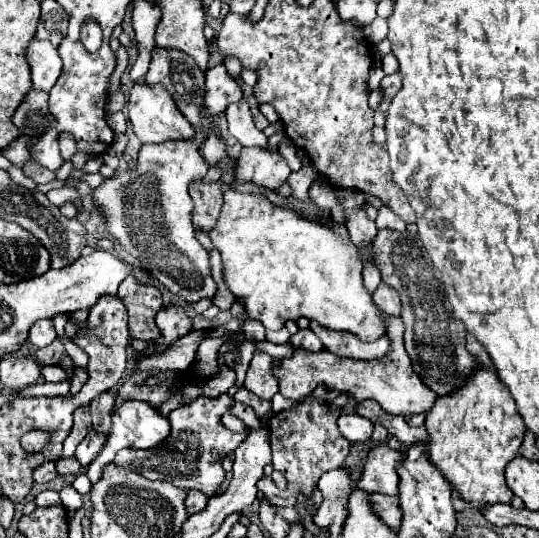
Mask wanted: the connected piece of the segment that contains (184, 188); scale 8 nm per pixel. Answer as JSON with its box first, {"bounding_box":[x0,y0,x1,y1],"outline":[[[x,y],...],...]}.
{"bounding_box":[94,125,216,303],"outline":[[[202,125],[196,127],[192,141],[164,141],[160,145],[148,145],[148,143],[142,145],[136,165],[122,171],[122,175],[106,179],[94,191],[94,205],[98,205],[104,211],[110,235],[114,235],[120,241],[120,245],[150,271],[150,275],[156,281],[160,281],[166,289],[170,289],[174,295],[180,295],[188,303],[196,303],[200,299],[212,299],[216,295],[216,283],[210,273],[208,251],[194,237],[192,199],[188,193],[190,183],[194,179],[204,177],[210,167],[206,159],[200,155],[200,147],[208,137],[208,129],[210,127]]]}

